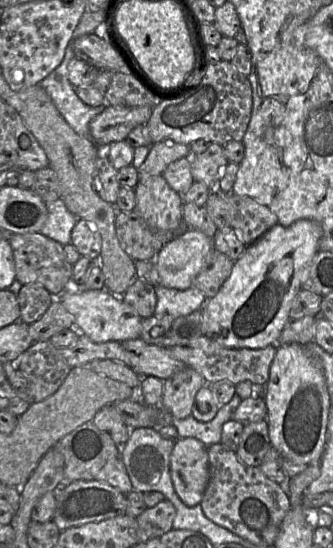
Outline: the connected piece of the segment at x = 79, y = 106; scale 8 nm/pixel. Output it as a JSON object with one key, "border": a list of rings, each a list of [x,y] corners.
{"border":[[[72,42],[66,49],[61,64],[55,68],[39,85],[47,92],[55,107],[80,136],[90,138],[91,121],[105,109],[104,106],[92,107],[85,104],[76,94],[68,78],[68,63],[73,56]]]}

